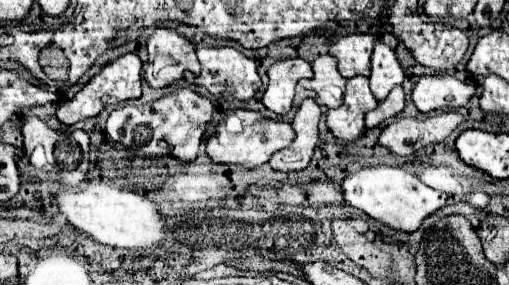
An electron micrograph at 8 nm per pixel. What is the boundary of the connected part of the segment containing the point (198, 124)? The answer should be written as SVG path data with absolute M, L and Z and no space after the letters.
M177 87L171 95L159 97L149 103L127 103L115 111L111 111L107 119L107 135L139 151L141 155L173 155L181 161L193 161L197 157L199 141L209 133L207 123L213 119L213 103L187 89Z

